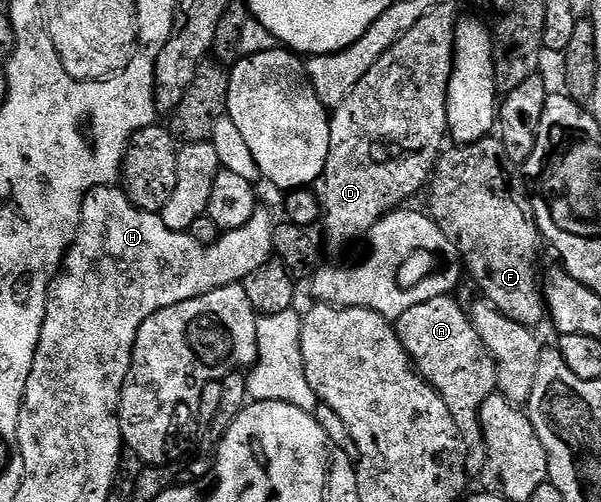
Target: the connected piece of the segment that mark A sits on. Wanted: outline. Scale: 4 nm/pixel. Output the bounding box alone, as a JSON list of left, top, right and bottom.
[393,295,497,475]

